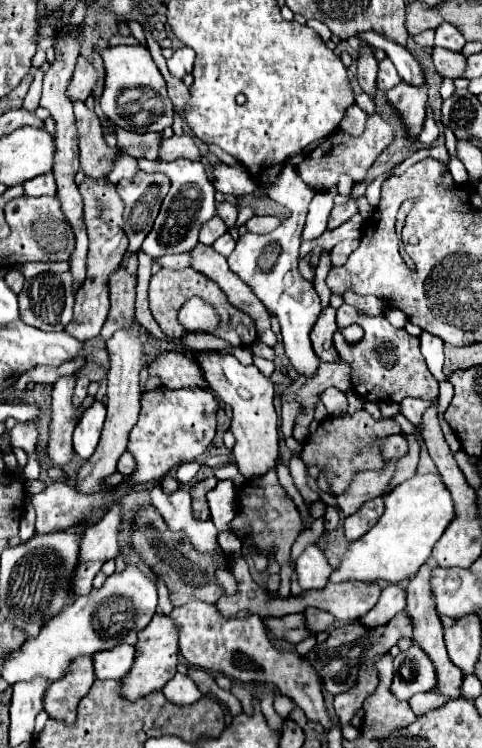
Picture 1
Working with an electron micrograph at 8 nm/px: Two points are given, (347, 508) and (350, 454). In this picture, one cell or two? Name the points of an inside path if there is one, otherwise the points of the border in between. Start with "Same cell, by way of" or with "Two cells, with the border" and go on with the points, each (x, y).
Two cells, with the border (336, 496), (345, 491), (358, 472), (381, 470), (386, 467), (386, 462)

